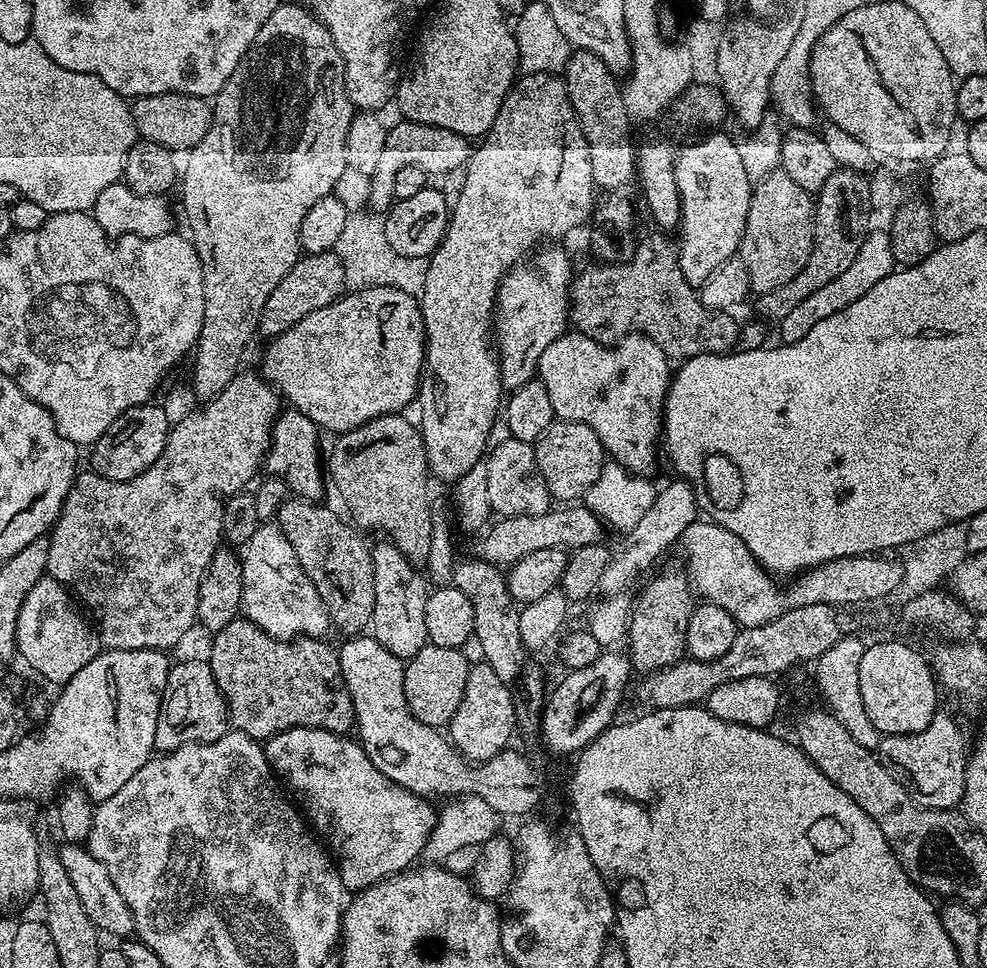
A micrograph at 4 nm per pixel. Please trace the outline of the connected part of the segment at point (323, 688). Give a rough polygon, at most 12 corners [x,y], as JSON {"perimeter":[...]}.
{"perimeter":[[247,618],[206,659],[235,731],[353,731],[327,639]]}

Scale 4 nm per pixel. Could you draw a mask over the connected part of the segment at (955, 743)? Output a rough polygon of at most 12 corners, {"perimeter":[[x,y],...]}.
{"perimeter":[[944,710],[878,755],[923,808],[964,798],[970,740]]}

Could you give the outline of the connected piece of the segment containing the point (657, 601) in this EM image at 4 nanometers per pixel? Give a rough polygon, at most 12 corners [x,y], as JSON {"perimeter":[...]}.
{"perimeter":[[664,572],[630,608],[626,637],[641,673],[685,659],[694,589]]}

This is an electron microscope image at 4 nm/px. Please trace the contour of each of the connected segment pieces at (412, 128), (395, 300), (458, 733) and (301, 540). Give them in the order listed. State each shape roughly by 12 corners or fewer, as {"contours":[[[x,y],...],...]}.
{"contours":[[[399,119],[388,128],[367,207],[396,197],[395,175],[416,165],[429,176],[463,169],[467,137]],[[357,288],[259,371],[325,433],[417,399],[420,301]],[[485,663],[446,725],[464,759],[483,762],[513,743],[512,689]],[[289,498],[278,523],[331,627],[372,622],[370,544],[324,502]]]}

